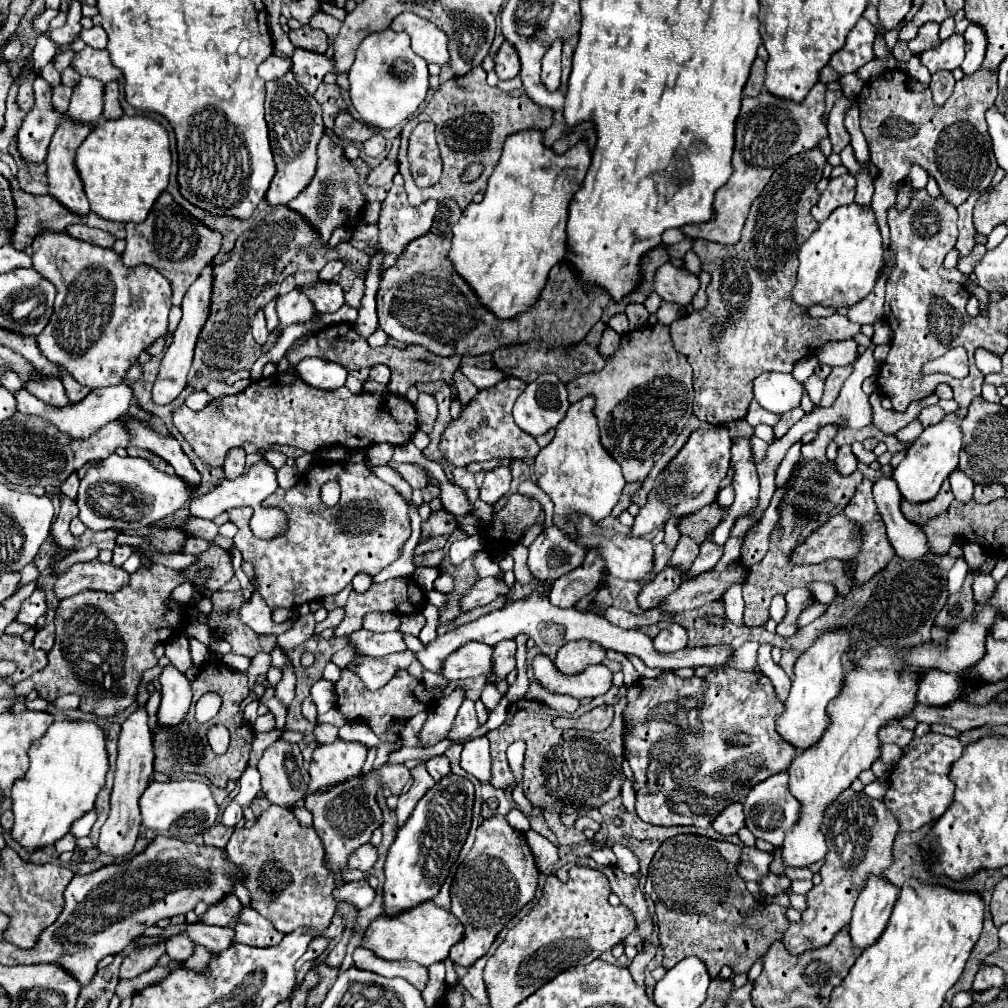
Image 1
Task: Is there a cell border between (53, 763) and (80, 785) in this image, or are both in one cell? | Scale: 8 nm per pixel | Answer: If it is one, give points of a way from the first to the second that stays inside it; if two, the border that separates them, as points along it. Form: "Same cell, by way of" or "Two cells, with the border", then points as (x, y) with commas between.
Same cell, by way of (67, 772)

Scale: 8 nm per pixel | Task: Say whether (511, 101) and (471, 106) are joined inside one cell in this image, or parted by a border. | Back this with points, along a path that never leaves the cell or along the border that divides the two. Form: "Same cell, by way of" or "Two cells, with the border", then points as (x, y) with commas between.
Same cell, by way of (491, 104)

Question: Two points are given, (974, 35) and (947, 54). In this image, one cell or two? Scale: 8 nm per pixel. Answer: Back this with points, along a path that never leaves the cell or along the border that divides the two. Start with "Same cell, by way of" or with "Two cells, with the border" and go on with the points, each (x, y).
Two cells, with the border (960, 67), (960, 65), (963, 63), (963, 60), (965, 60), (966, 56), (966, 42), (965, 37), (963, 36)

